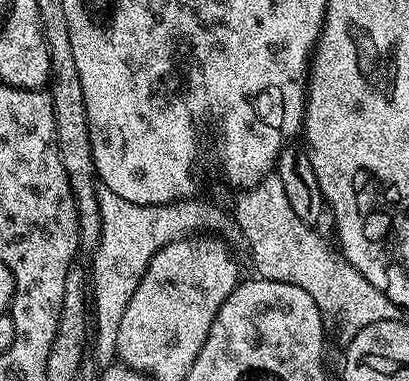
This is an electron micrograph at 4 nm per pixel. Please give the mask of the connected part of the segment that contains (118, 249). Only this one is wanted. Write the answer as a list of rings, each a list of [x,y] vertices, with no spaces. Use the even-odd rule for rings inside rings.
[[[104,185],[97,187],[101,231],[100,241],[93,250],[93,271],[90,269],[89,279],[93,304],[93,346],[101,365],[114,362],[124,310],[134,296],[151,257],[159,248],[197,232],[221,236],[228,244],[238,247],[244,244],[242,229],[230,210],[197,198],[180,199],[167,205],[138,205],[124,200]],[[199,229],[203,231],[197,231]]]

